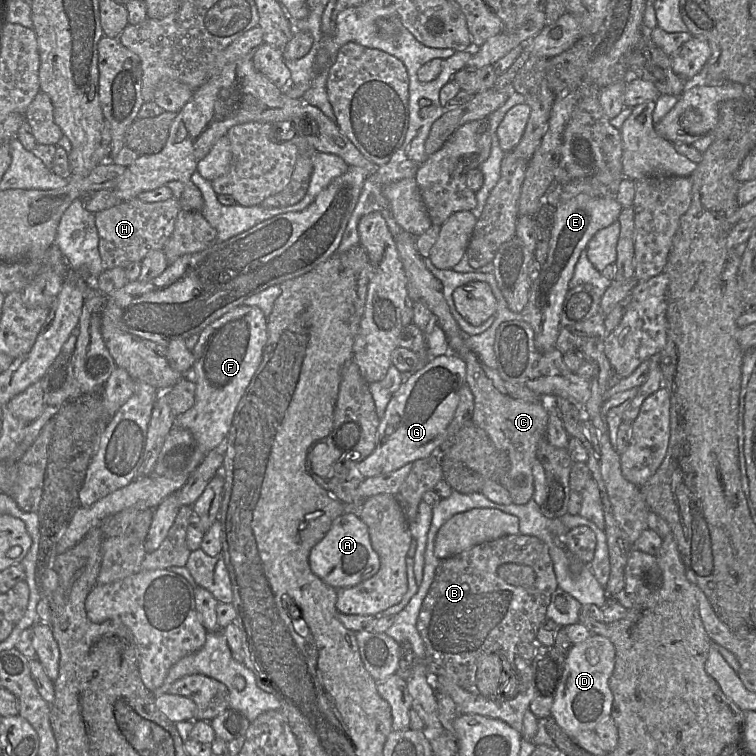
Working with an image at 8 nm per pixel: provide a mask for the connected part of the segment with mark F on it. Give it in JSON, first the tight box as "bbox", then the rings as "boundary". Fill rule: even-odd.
{"bbox":[174,305,267,453],"boundary":[[[240,305],[208,325],[195,344],[190,371],[196,384],[195,404],[174,419],[174,426],[189,430],[207,453],[227,437],[237,406],[257,371],[267,342],[267,316],[255,306]]]}

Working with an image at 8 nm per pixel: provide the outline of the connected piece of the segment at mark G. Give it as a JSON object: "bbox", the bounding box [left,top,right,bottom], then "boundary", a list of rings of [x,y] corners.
{"bbox":[358,354,466,478],"boundary":[[[456,354],[437,356],[427,361],[411,374],[404,374],[404,381],[390,399],[377,429],[374,451],[359,462],[358,470],[364,478],[395,471],[418,459],[428,457],[446,436],[449,423],[454,417],[459,402],[459,392],[466,378],[466,363]]]}

